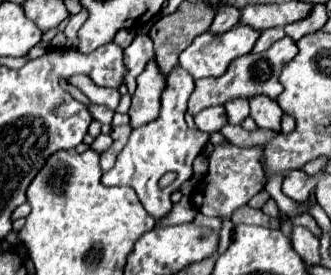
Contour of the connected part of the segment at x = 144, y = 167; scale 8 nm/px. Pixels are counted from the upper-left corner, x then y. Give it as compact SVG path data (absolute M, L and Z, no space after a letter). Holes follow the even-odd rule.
M176 66L167 77L166 88L161 96L158 118L154 122L134 130L132 138L128 140L128 146L118 156L116 166L102 176L102 182L106 186L116 186L116 184L132 186L136 190L142 206L146 208L146 212L152 218L162 218L164 214L168 214L172 210L172 200L170 200L172 192L180 190L180 186L192 178L192 174L194 174L192 162L204 150L204 146L208 142L206 132L190 130L188 124L184 122L186 102L192 92L194 92L194 78L190 78L190 74L186 70ZM166 172L176 172L178 178L168 188L160 188L158 180Z

